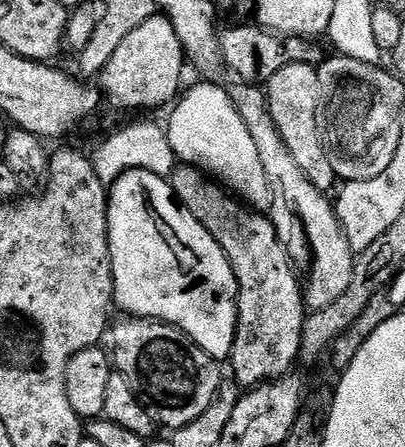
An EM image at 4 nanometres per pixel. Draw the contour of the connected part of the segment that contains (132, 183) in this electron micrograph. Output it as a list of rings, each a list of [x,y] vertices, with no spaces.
[[[132,169],[119,175],[119,179],[115,179],[112,185],[108,186],[107,192],[109,194],[109,250],[113,268],[113,299],[116,308],[118,310],[121,308],[125,312],[122,314],[129,317],[143,317],[150,321],[162,321],[165,325],[174,325],[177,329],[182,329],[200,349],[207,351],[207,355],[211,355],[214,361],[228,362],[237,330],[237,280],[235,271],[231,271],[231,263],[227,263],[227,255],[223,255],[223,247],[219,247],[219,243],[211,239],[207,227],[203,227],[203,223],[199,223],[199,219],[195,219],[191,211],[187,211],[180,205],[173,193],[173,186],[166,178],[155,175],[151,171]]]

